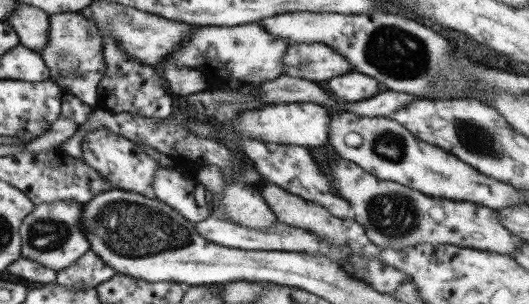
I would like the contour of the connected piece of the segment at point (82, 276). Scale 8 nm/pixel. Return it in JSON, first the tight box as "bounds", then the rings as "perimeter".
{"bounds":[54,250,116,288],"perimeter":[[[87,250],[73,265],[58,270],[54,282],[66,288],[94,288],[115,274],[116,272],[105,265],[95,253]]]}

